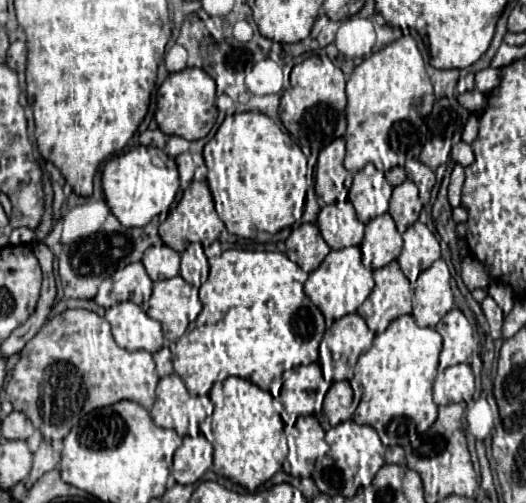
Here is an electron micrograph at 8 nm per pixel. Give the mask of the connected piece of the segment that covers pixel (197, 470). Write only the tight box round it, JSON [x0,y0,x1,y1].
[172,436,213,484]

